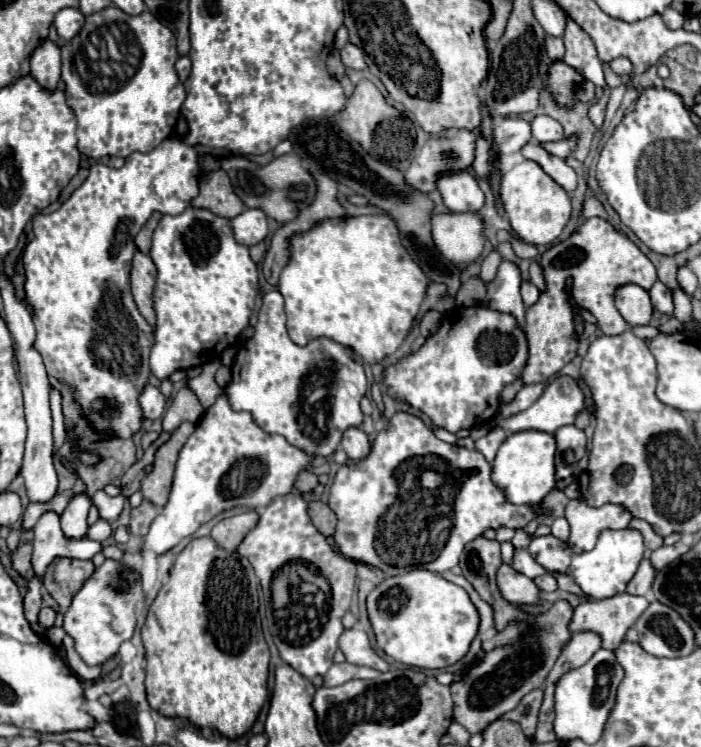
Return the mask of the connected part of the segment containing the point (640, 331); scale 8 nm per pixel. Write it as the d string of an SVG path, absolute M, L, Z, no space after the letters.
M636 325L636 327L630 327L630 331L644 341L650 341L652 337L658 335L658 329L654 325Z

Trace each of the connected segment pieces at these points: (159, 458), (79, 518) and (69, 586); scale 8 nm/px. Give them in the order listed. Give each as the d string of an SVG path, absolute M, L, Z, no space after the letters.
M184 421L170 437L168 443L164 443L154 459L154 471L142 479L142 495L146 501L162 507L168 501L170 489L172 489L172 479L174 479L174 467L178 461L178 453L184 447L186 439L194 433L194 423Z
M84 493L70 499L68 507L60 515L64 535L68 535L72 539L80 539L80 535L86 535L86 531L88 531L86 515L88 515L90 505L92 505L92 499L88 495L84 495Z
M58 559L52 561L44 573L44 589L56 599L62 611L68 609L72 597L94 573L92 561Z

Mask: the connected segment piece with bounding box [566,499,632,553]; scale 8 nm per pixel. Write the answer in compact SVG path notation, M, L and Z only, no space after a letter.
M572 499L566 505L566 519L570 523L570 549L590 551L596 545L596 539L604 527L624 529L628 527L632 513L624 505L606 503L602 507L590 507L584 499Z

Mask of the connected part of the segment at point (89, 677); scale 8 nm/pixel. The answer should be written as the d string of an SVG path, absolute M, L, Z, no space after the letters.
M68 635L64 637L64 649L66 649L66 655L68 655L68 665L70 665L70 669L72 669L80 679L84 679L84 681L94 681L94 679L98 679L98 677L102 675L100 667L90 667L90 665L86 665L86 663L80 659L80 655L74 651L74 643L72 643L72 639L70 639Z

